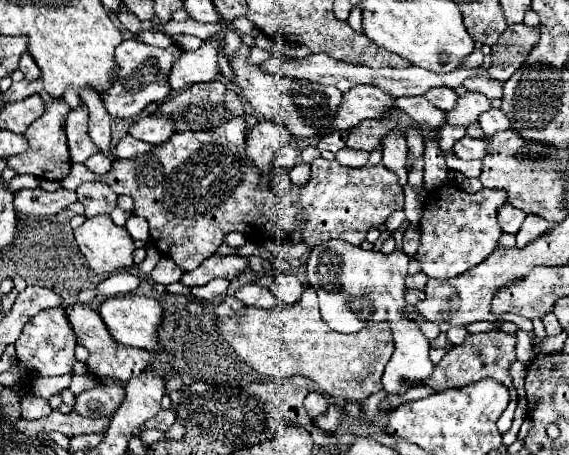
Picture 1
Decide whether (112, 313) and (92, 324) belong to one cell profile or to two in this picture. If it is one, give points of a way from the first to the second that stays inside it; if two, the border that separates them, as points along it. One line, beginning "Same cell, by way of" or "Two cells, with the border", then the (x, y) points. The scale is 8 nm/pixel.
Two cells, with the border (97, 308), (99, 315), (106, 323), (110, 334), (116, 342), (126, 346), (143, 348), (154, 354)

